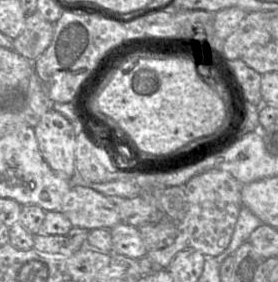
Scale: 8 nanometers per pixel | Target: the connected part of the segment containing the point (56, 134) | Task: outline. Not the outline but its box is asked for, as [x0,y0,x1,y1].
[33,110,76,180]

